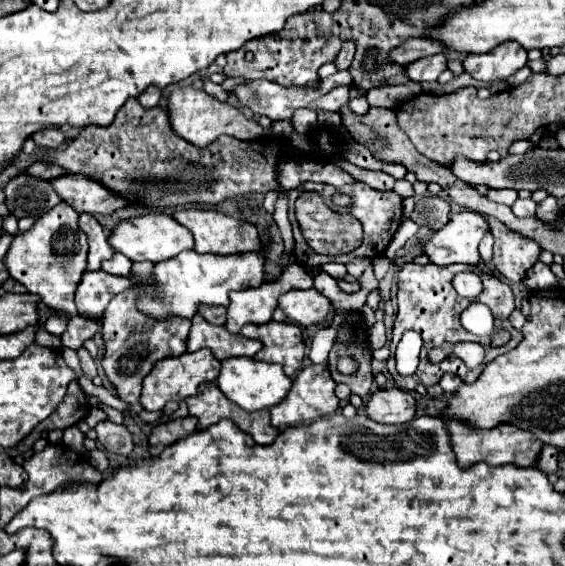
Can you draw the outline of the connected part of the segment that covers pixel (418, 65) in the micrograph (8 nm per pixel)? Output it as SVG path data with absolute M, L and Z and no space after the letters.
M445 54L427 56L423 60L415 60L407 66L407 76L413 82L435 82L437 76L447 68Z

